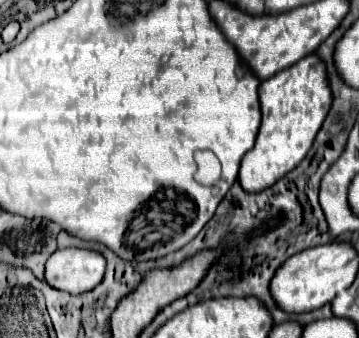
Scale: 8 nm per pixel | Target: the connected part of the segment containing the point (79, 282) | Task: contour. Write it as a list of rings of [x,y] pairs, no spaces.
[[[58,249],[46,261],[46,283],[58,291],[80,295],[92,291],[104,277],[106,261],[88,249]]]

